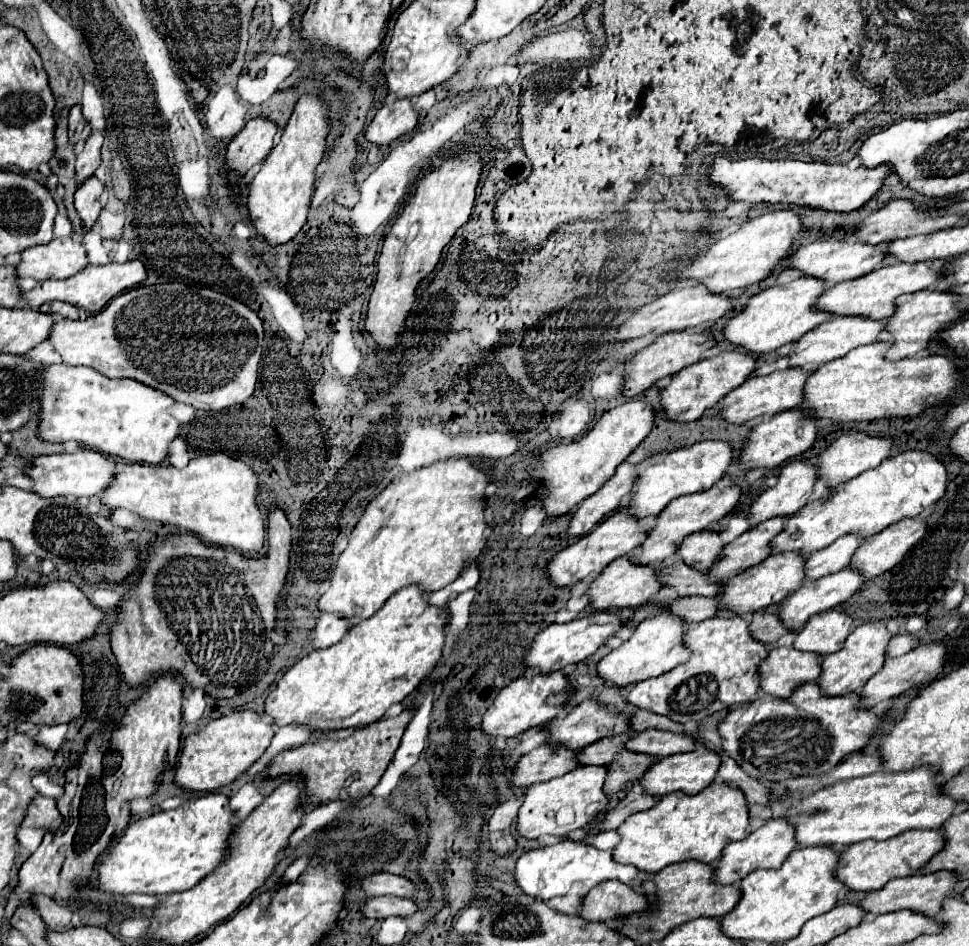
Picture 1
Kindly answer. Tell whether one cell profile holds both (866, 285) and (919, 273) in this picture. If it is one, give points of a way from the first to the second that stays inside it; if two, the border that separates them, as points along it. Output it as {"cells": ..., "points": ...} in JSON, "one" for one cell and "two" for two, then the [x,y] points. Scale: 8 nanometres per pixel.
{"cells":"one","points":[[892,280]]}

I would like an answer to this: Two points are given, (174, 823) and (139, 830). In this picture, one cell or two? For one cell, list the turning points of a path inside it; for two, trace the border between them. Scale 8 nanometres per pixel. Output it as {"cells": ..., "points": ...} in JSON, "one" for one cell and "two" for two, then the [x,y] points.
{"cells":"one","points":[[162,822]]}

